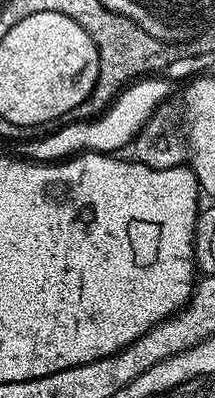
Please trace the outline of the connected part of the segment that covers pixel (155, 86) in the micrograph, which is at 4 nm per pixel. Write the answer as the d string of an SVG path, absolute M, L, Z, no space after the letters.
M152 74L129 84L123 93L109 104L106 112L100 113L91 120L82 120L72 125L66 125L44 137L48 142L50 162L60 162L65 158L86 152L116 154L127 149L132 139L144 129L144 125L161 111L160 104L166 103L168 95L172 92L171 82L159 80L160 78L159 75Z

